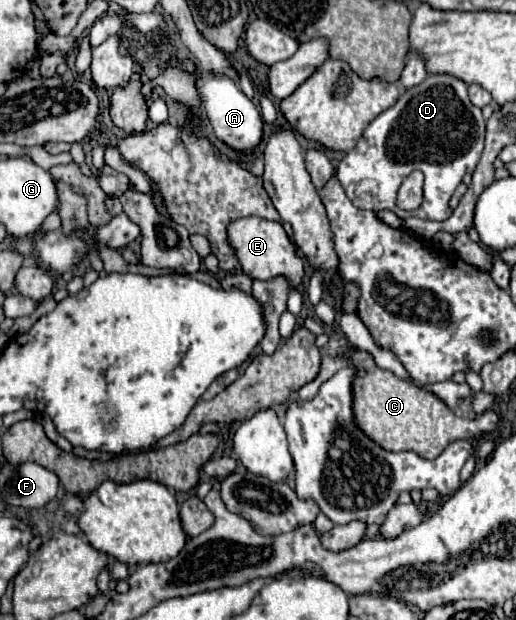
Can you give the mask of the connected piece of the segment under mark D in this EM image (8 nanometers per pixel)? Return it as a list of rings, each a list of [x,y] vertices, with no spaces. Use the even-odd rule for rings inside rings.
[[[430,74],[370,122],[358,144],[340,160],[336,176],[354,206],[372,212],[392,210],[404,220],[404,210],[396,206],[398,188],[414,170],[420,170],[424,174],[424,200],[420,208],[406,214],[442,222],[452,214],[450,198],[464,174],[474,172],[482,148],[484,118],[482,110],[470,102],[468,86],[450,74]]]

